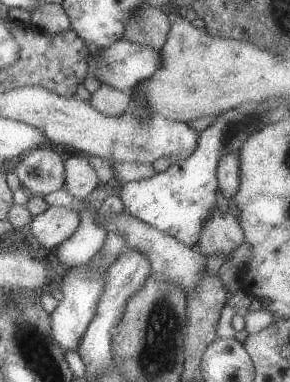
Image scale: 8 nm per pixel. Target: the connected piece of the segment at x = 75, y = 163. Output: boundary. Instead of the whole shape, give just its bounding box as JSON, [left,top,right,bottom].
[61,152,99,199]

